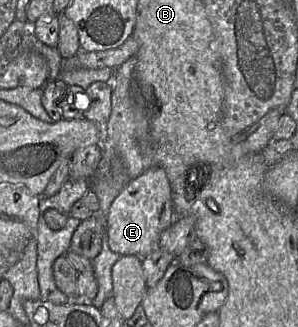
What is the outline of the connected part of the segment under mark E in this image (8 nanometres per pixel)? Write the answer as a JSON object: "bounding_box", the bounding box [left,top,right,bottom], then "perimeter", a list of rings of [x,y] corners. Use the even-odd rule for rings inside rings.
{"bounding_box":[107,167,175,259],"perimeter":[[[151,167],[132,179],[112,202],[107,217],[108,246],[120,256],[133,255],[143,259],[158,245],[162,232],[175,219],[167,174],[161,167]]]}

